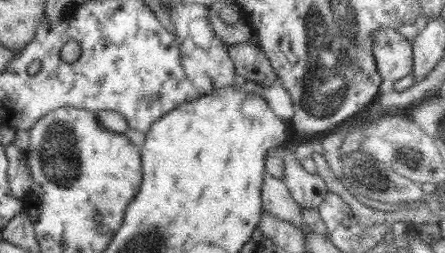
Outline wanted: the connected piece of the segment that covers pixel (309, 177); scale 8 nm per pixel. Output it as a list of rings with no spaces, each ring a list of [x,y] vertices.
[[[285,150],[283,155],[283,181],[292,193],[293,199],[301,209],[317,209],[329,192],[322,177],[305,171],[297,162],[293,151]]]

